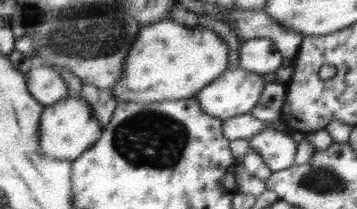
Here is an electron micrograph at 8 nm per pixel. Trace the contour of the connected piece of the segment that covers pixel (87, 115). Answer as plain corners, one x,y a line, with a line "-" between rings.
78,96
66,97
52,105
45,106
42,111
40,127
38,127
38,134
40,134
40,143
38,143
40,149
38,150
42,150
46,156
74,161
101,136
102,132
102,126
86,100

